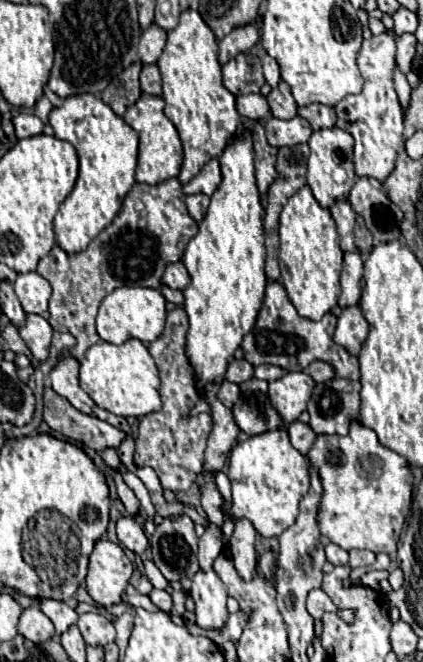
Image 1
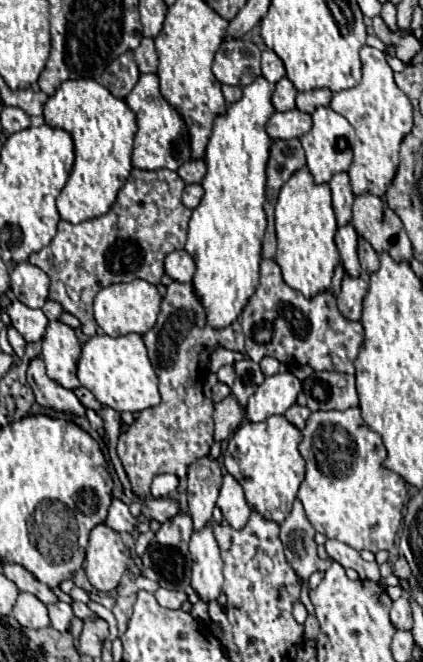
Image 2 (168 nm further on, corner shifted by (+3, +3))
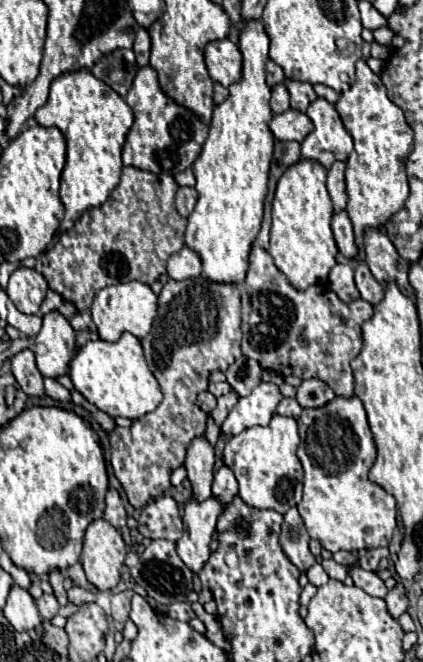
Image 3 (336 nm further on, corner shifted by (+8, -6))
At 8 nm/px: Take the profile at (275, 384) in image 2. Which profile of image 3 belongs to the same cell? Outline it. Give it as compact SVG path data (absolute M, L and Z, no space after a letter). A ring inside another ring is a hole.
M259 383L249 397L241 397L223 421L225 435L237 435L253 425L269 425L283 395L275 383Z

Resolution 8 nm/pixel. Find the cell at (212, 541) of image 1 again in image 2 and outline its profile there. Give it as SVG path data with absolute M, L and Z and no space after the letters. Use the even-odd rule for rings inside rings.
M204 456L188 468L188 506L194 528L204 528L212 520L212 510L222 486L222 472L218 460Z

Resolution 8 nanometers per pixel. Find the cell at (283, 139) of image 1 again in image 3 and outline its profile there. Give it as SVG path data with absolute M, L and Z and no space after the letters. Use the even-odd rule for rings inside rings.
M289 109L281 115L273 115L269 129L277 141L303 141L313 129L313 123L305 113Z

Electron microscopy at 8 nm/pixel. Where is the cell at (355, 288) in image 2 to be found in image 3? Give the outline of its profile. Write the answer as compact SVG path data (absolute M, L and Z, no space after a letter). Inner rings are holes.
M337 263L329 273L329 285L341 297L341 301L359 299L359 289L353 281L353 267L349 263Z

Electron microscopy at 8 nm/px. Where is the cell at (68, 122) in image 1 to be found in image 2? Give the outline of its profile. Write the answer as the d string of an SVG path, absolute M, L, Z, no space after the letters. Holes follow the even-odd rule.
M92 78L64 80L54 96L44 104L44 120L48 126L64 128L74 140L74 166L68 182L56 198L62 220L80 224L82 220L98 218L110 210L118 190L130 176L130 150L136 134L136 114L126 100L114 98L108 88Z

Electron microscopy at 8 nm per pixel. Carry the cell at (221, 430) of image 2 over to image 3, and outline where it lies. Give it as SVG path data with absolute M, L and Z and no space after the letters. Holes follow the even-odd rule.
M233 391L217 399L217 407L211 411L211 417L213 417L213 421L215 421L219 427L223 425L225 417L229 415L229 411L231 411L231 409L237 405L237 399L239 399L239 397L237 397Z

